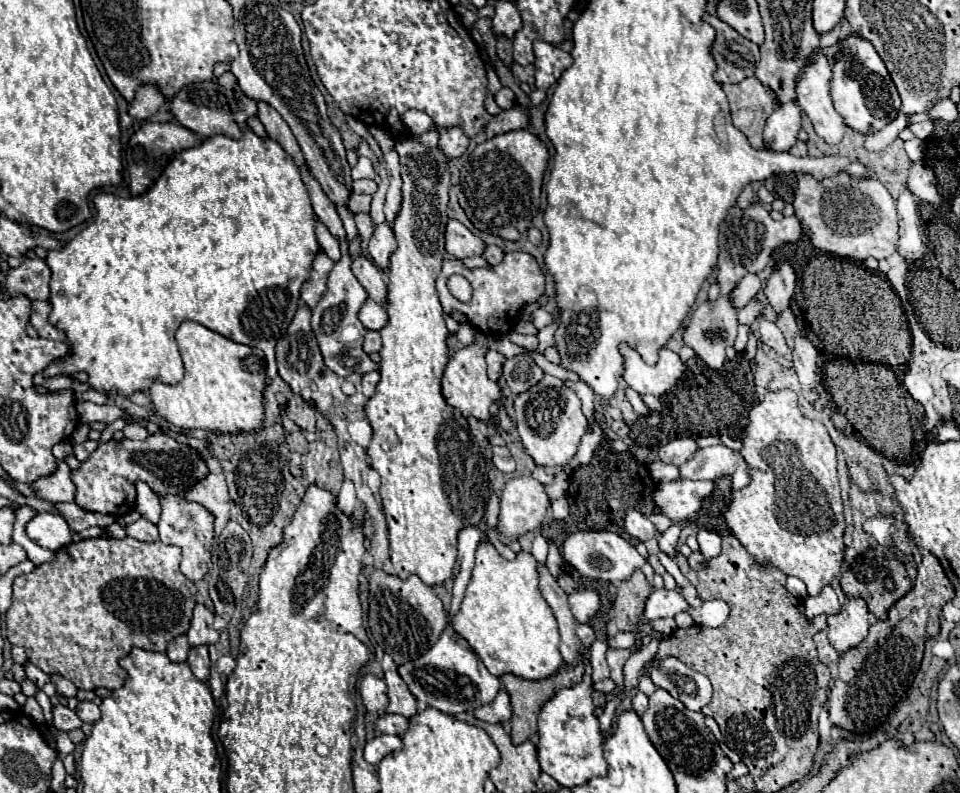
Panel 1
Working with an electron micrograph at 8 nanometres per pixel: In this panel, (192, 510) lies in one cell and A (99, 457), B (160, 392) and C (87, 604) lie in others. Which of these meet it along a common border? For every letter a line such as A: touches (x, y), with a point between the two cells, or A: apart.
A: touches (173, 494)
B: apart
C: touches (180, 559)

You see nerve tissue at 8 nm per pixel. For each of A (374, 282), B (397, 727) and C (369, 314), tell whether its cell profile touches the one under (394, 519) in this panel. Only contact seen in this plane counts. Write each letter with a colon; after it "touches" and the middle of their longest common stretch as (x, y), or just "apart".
A: touches (386, 292)
B: apart
C: touches (387, 320)

